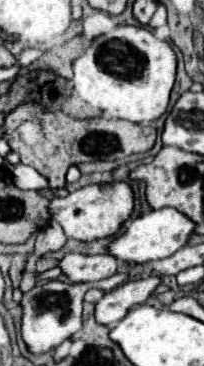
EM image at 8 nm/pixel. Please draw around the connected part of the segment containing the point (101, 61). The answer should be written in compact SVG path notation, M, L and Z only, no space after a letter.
M118 25L106 35L100 35L92 41L88 51L74 63L74 89L76 93L96 107L100 111L98 117L106 119L124 119L140 125L152 125L155 128L155 121L166 113L170 103L170 91L174 87L176 79L176 55L172 47L166 41L160 41L152 35L146 27L132 27L132 25Z

